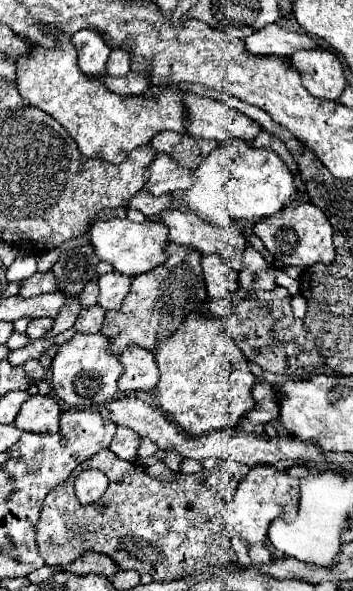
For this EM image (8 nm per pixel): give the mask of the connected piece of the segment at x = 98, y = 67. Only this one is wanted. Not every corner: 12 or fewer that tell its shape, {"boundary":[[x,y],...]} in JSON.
{"boundary":[[83,28],[71,36],[79,68],[105,74],[111,48],[99,32]]}

